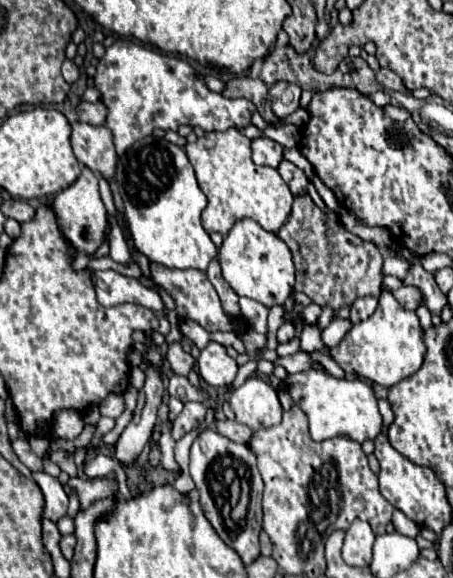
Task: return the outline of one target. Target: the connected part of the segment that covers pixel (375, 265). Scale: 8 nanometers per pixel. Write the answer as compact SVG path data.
M308 193L294 197L290 219L278 231L278 237L288 245L292 253L292 261L296 267L294 291L306 293L312 299L312 303L320 307L326 305L332 309L340 309L340 307L350 307L356 297L378 297L382 293L382 263L384 261L378 247L374 243L362 241L360 237L352 235L344 225L340 227L338 221L332 221L322 209L316 207L316 203L310 199Z

